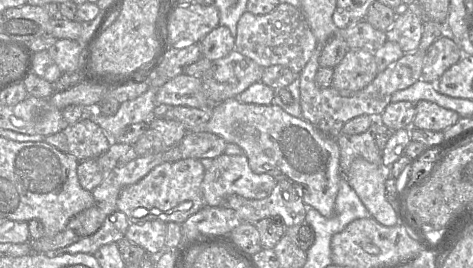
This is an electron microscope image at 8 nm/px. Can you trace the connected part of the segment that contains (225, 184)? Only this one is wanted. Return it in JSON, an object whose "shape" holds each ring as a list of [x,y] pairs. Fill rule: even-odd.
{"shape":[[[225,153],[215,157],[211,166],[205,169],[202,181],[202,193],[205,206],[219,207],[223,198],[232,194],[242,196],[247,199],[264,199],[273,191],[276,180],[268,174],[254,173],[245,154],[227,155]]]}

